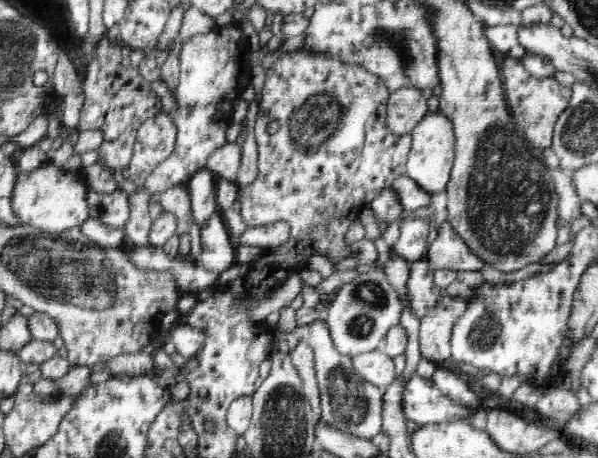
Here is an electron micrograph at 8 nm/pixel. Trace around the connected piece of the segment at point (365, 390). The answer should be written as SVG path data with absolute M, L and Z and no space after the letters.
M314 320L303 326L297 326L292 332L280 332L274 324L270 326L273 340L266 347L267 359L278 356L279 341L284 340L292 349L297 342L308 342L314 350L314 368L320 388L321 419L324 422L350 434L371 440L383 431L382 406L383 389L367 382L361 375L356 375L352 360L342 355L332 343L328 324L324 320Z

